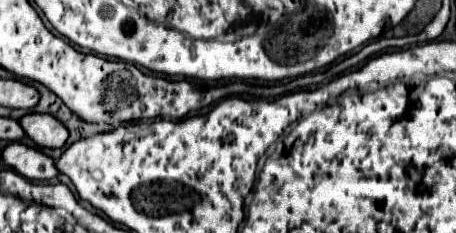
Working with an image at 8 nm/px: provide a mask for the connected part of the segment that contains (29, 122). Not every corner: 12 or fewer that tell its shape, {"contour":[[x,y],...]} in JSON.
{"contour":[[48,113],[20,119],[40,147],[62,147],[68,129]]}

